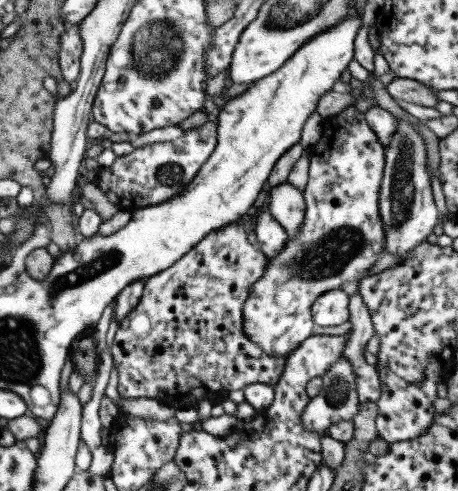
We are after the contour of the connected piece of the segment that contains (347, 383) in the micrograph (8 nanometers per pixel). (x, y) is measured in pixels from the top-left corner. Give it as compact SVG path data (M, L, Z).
M342 354L341 358L322 377L322 392L309 399L302 414L304 427L311 432L326 432L329 426L340 420L353 420L360 408L360 399L356 393L356 376L352 364Z

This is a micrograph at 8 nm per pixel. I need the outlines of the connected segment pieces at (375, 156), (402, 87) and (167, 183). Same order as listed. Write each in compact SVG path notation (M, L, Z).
M355 104L336 115L324 118L324 132L314 150L308 149L310 166L308 182L302 190L306 201L306 216L298 236L288 236L284 248L268 259L266 272L250 286L245 305L245 334L262 347L264 353L287 358L296 347L312 335L315 328L311 307L321 294L342 288L347 280L362 280L384 252L384 222L379 212L379 192L385 170L385 148L374 130L368 126L365 114Z
M394 77L386 86L386 90L395 101L414 102L428 108L435 108L436 104L440 102L435 96L438 90L428 88L428 86L408 78Z
M212 117L201 126L184 131L180 138L170 142L154 142L144 146L135 145L134 150L126 155L116 156L110 167L98 166L98 174L94 180L95 184L106 194L112 204L116 204L120 210L133 212L148 206L154 206L166 202L172 196L182 192L198 174L200 167L210 158L214 152L217 142L217 123Z

